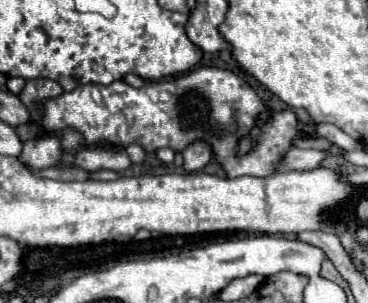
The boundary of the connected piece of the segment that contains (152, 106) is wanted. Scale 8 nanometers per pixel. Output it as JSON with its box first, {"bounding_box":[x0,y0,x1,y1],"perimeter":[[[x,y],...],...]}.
{"bounding_box":[43,66,297,178],"perimeter":[[[209,66],[195,68],[171,80],[147,82],[141,88],[133,88],[123,80],[117,80],[109,86],[79,84],[73,92],[63,92],[59,98],[47,100],[43,110],[43,126],[47,132],[73,126],[83,132],[89,148],[101,140],[117,146],[129,146],[131,142],[137,142],[147,152],[155,152],[167,146],[175,152],[181,152],[187,144],[199,138],[207,140],[213,154],[231,178],[269,176],[275,172],[281,156],[287,152],[287,148],[291,148],[291,140],[297,136],[295,114],[291,110],[275,112],[273,118],[263,126],[263,134],[251,152],[237,158],[237,140],[251,130],[253,118],[265,110],[265,104],[255,94],[255,90],[237,74]]]}

